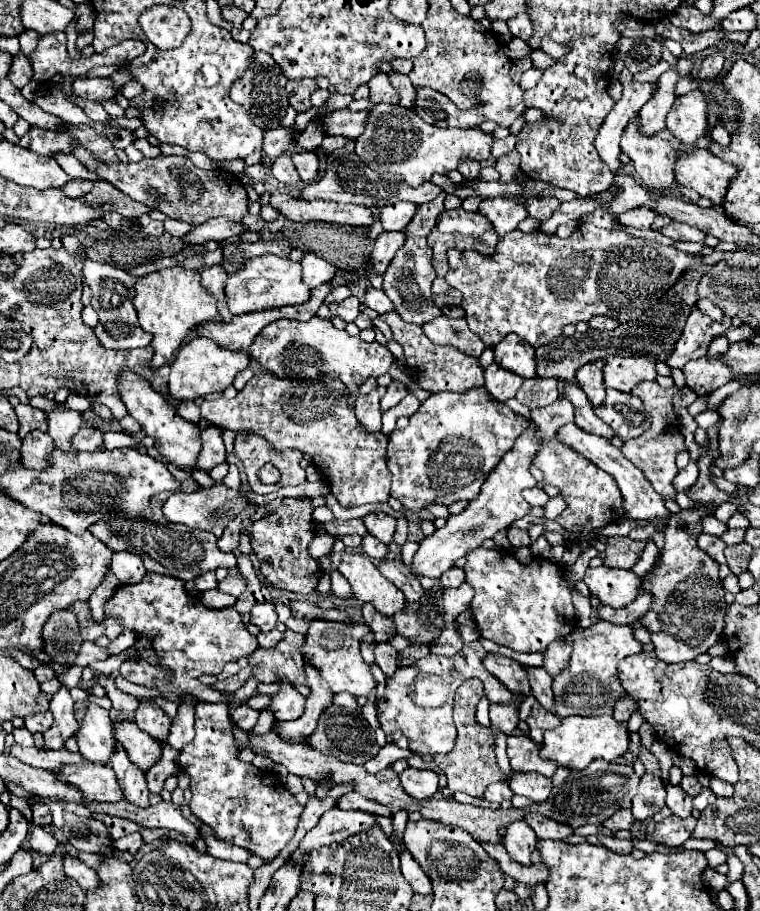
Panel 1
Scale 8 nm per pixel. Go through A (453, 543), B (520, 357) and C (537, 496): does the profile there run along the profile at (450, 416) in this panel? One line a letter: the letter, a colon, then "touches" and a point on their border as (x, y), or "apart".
A: touches (497, 464)
B: apart
C: apart

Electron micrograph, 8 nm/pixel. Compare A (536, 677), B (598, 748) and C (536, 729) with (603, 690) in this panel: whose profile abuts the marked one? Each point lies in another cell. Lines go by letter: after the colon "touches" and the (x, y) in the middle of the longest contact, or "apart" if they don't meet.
A: touches (552, 694)
B: touches (588, 716)
C: touches (557, 716)

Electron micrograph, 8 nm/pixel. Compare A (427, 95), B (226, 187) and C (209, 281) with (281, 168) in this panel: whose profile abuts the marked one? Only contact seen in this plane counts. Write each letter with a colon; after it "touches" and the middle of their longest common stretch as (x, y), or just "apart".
A: apart
B: apart
C: apart

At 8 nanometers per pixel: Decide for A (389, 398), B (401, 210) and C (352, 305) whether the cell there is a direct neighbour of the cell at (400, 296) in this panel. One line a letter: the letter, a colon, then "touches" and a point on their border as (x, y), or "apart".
A: apart
B: touches (412, 217)
C: apart

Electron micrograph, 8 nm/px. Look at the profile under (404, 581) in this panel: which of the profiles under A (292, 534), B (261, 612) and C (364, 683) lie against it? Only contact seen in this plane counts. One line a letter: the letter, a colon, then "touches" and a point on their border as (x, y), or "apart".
A: apart
B: apart
C: apart

